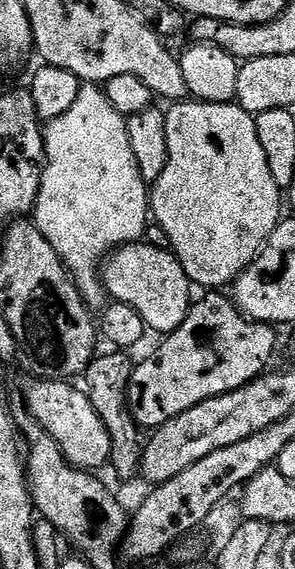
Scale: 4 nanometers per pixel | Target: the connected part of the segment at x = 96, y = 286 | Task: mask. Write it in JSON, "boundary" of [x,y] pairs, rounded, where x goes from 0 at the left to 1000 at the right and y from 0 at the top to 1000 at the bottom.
{"boundary":[[[275,149],[264,176],[251,176],[237,197],[210,197],[210,204],[159,216],[146,230],[149,288],[136,301],[115,388],[142,415],[169,422],[169,436],[183,436],[217,459],[288,531],[325,541],[359,524],[346,494],[353,455],[414,432],[478,424],[488,402],[508,395],[508,327],[475,311],[454,267],[441,267],[424,202],[380,188],[336,149]]]}

